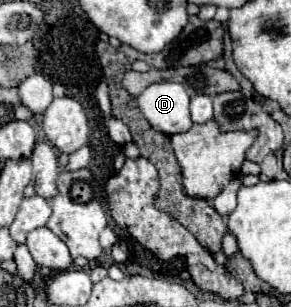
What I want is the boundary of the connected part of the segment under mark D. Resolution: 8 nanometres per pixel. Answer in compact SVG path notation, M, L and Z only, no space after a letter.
M154 83L146 87L138 97L138 107L148 123L166 135L182 133L192 127L190 111L188 111L190 97L180 83Z

